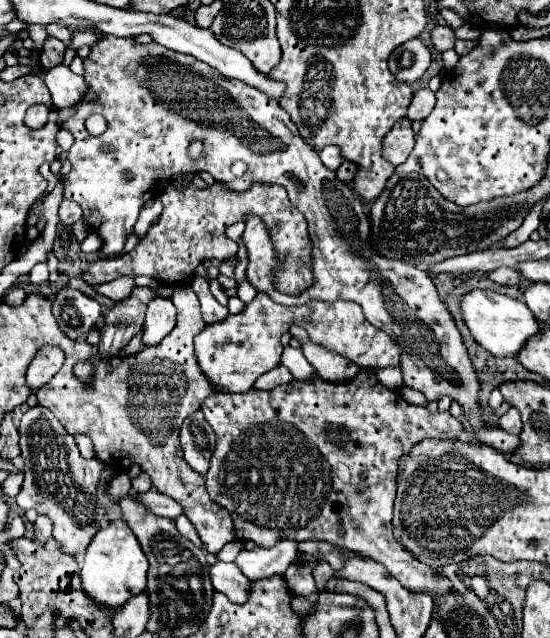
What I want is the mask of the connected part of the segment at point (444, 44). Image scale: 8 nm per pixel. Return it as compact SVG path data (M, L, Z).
M436 26L436 28L430 32L430 36L432 36L432 46L434 46L438 52L444 52L444 50L448 50L448 48L454 48L456 38L454 38L454 30L452 30L452 28L448 28L448 26Z

